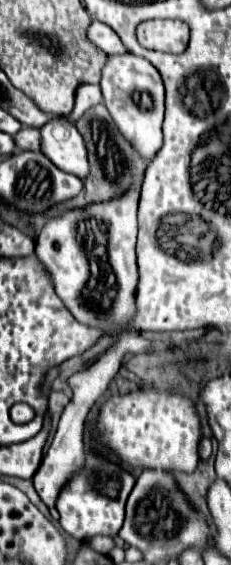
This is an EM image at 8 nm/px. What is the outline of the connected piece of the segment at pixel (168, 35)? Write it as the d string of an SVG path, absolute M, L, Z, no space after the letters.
M149 20L139 24L137 40L149 50L183 54L189 44L189 28L181 20Z

